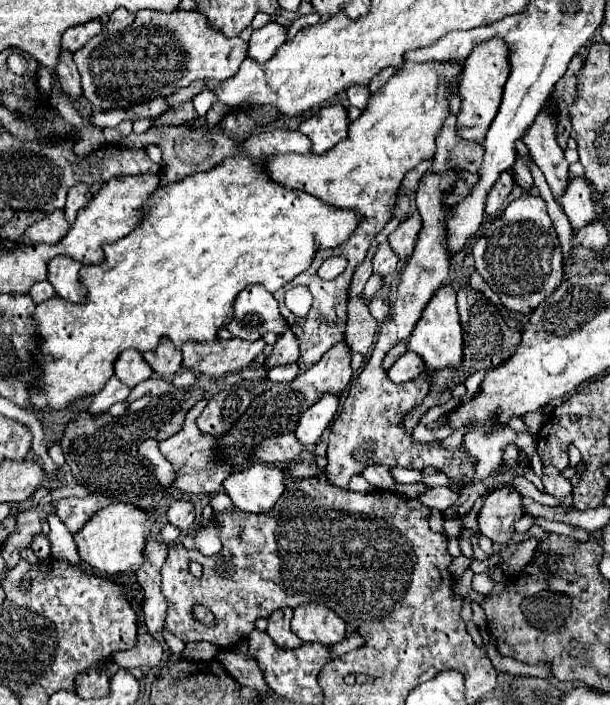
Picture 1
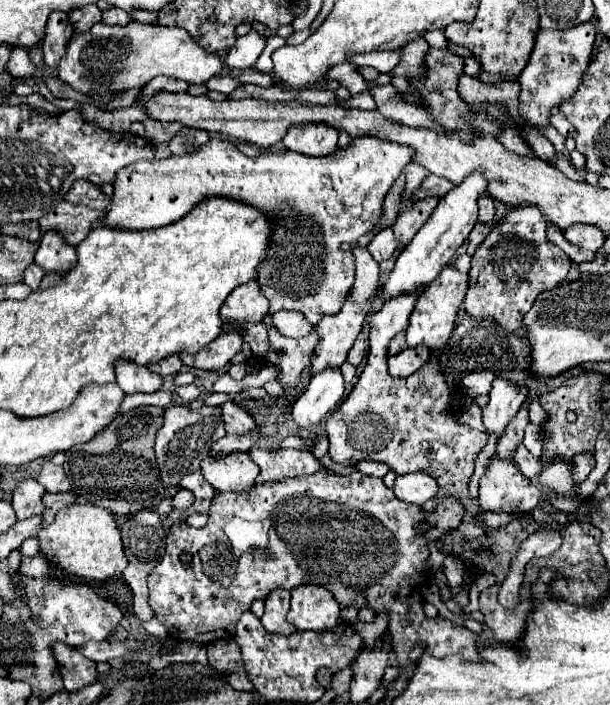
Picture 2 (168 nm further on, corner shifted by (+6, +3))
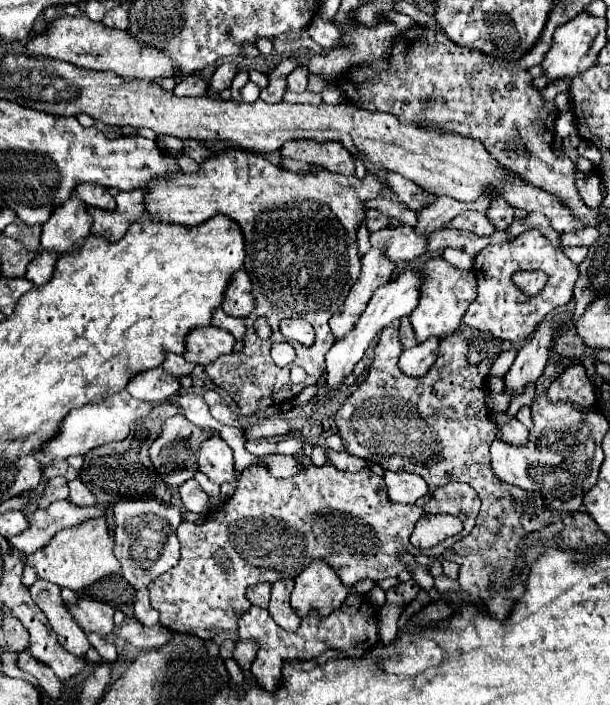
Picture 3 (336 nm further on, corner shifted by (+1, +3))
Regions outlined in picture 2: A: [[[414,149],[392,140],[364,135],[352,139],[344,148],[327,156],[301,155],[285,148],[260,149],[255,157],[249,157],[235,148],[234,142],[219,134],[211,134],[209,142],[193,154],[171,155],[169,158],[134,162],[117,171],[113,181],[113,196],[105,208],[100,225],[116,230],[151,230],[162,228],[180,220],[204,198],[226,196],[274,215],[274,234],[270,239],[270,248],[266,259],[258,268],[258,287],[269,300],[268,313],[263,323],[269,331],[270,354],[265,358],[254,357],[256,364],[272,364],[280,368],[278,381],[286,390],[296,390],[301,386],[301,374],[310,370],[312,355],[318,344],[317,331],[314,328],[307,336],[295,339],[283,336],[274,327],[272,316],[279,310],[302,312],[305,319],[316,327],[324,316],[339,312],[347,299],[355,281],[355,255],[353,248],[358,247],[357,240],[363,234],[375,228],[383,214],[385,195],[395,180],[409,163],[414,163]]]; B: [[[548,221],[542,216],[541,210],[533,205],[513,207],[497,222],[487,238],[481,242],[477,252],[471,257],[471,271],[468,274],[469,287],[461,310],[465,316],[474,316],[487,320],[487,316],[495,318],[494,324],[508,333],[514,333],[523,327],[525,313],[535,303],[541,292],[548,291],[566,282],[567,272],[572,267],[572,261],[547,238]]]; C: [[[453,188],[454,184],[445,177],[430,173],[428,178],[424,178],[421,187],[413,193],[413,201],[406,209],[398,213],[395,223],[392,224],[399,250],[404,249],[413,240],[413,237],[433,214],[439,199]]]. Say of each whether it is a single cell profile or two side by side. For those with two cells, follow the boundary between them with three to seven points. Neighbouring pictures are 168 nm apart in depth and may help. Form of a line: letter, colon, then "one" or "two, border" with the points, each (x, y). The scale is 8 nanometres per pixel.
A: one
B: one
C: two, border (440, 198), (428, 196), (413, 200)

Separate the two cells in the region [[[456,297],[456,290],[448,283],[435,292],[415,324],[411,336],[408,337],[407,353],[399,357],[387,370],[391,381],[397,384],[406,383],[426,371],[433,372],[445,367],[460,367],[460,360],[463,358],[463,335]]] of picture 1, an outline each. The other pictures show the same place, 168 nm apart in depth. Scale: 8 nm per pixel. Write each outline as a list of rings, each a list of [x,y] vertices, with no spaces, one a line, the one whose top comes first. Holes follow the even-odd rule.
[[[448,283],[435,292],[415,324],[415,329],[408,337],[407,348],[420,355],[428,372],[439,371],[445,367],[460,367],[463,358],[462,324],[458,315],[457,293]]]
[[[407,350],[405,355],[402,355],[391,365],[387,370],[387,374],[391,381],[397,384],[406,383],[411,379],[416,379],[419,374],[426,372],[426,366],[420,355]]]

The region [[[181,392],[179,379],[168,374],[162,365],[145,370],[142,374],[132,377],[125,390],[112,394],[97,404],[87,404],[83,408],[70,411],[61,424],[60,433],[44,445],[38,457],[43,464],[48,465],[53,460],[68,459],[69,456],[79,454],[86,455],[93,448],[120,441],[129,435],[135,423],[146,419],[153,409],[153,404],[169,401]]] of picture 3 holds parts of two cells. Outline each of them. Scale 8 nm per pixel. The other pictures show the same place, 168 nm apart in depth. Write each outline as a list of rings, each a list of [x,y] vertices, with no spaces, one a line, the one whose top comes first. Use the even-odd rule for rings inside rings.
[[[161,365],[132,377],[126,391],[136,400],[155,404],[169,401],[171,397],[181,394],[182,389],[179,379],[168,374]]]
[[[126,389],[97,404],[87,404],[83,408],[74,409],[64,418],[60,433],[44,445],[38,457],[43,464],[48,465],[53,460],[68,459],[69,456],[79,454],[86,455],[93,448],[120,441],[129,435],[135,423],[146,419],[152,409],[153,403],[136,400]]]

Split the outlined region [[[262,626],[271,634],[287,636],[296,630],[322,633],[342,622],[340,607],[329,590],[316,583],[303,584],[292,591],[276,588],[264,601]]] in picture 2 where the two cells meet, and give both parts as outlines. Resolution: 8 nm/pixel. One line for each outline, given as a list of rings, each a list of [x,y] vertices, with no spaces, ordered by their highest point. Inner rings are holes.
[[[316,583],[303,584],[290,591],[286,619],[296,630],[322,633],[342,622],[340,607],[329,590]]]
[[[276,588],[264,601],[264,614],[261,617],[262,626],[271,634],[287,636],[296,632],[286,619],[290,608],[290,591]]]

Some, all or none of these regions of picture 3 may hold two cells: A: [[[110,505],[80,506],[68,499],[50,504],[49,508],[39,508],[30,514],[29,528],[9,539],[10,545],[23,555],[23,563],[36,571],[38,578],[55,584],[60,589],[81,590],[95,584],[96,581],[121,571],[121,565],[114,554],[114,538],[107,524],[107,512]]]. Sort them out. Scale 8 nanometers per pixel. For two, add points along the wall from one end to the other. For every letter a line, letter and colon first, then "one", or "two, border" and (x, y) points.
A: two, border (105, 517), (85, 519), (80, 523), (59, 530), (41, 548), (23, 555)

